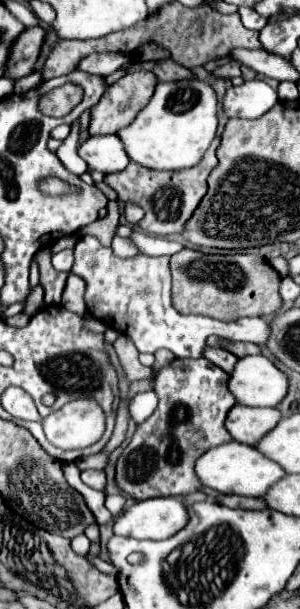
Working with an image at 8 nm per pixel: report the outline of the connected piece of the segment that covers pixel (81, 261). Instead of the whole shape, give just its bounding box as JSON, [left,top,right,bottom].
[73,236,267,358]

